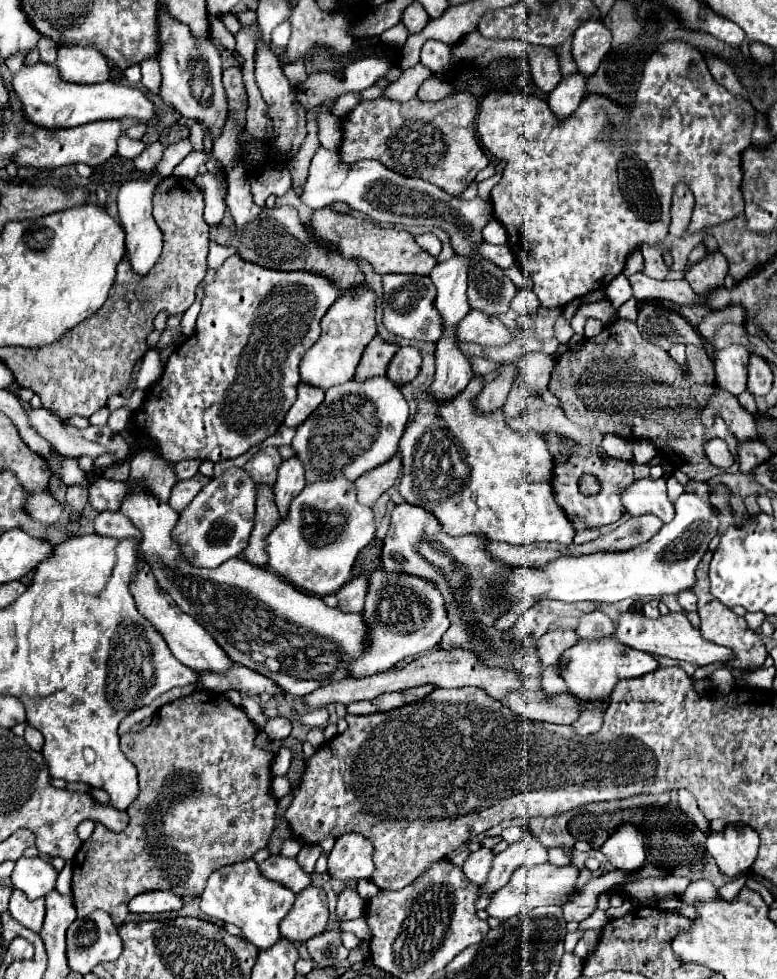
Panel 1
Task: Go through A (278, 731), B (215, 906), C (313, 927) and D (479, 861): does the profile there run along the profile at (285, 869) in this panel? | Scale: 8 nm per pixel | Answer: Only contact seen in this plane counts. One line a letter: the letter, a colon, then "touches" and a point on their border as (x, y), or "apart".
A: apart
B: touches (273, 880)
C: touches (303, 889)
D: apart

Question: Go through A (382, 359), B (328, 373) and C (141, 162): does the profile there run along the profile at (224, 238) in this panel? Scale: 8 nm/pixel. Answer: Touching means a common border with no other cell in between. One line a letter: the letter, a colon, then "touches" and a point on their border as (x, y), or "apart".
A: apart
B: touches (351, 288)
C: apart

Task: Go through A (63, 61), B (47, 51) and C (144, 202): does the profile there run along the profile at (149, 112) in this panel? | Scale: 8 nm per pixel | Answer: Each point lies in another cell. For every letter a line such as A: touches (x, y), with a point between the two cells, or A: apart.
A: touches (75, 82)
B: touches (46, 63)
C: apart

